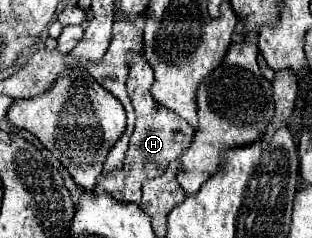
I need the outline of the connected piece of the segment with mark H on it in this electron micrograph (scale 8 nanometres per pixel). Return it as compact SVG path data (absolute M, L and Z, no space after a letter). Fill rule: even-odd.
M132 55L132 65L130 65L130 75L128 75L126 85L128 85L128 95L132 99L134 113L136 113L136 129L130 137L124 165L112 173L106 173L100 181L100 187L96 187L96 191L106 191L114 199L126 201L126 203L140 203L142 183L146 179L152 179L164 173L168 163L178 159L182 151L192 143L192 137L194 137L194 129L188 121L172 113L170 109L164 109L164 105L160 105L150 95L152 81L154 81L154 75L152 75L152 67L148 65L148 61L142 55Z

